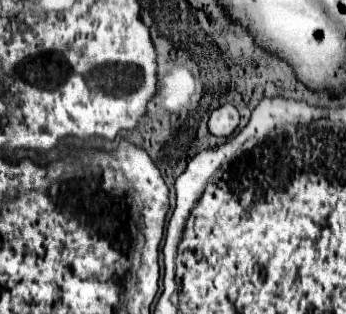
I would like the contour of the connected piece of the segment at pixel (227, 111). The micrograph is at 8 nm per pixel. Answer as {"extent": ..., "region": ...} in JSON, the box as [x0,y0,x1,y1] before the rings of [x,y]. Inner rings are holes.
{"extent":[208,103,240,137],"region":[[[230,103],[220,105],[218,109],[214,109],[210,113],[210,121],[208,121],[208,129],[212,135],[216,137],[230,137],[234,133],[234,129],[240,123],[240,115],[238,109]]]}

